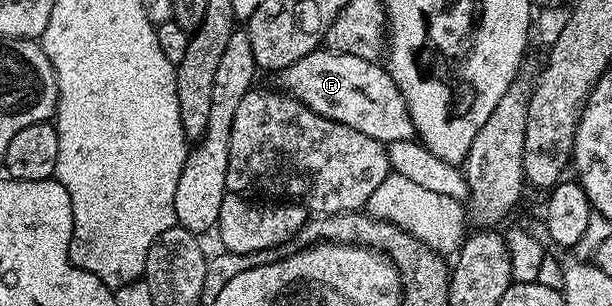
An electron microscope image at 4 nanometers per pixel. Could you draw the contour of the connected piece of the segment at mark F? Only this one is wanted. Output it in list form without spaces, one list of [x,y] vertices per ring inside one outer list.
[[[317,50],[306,54],[306,58],[298,58],[289,68],[278,74],[279,87],[287,95],[302,102],[314,114],[322,114],[322,118],[330,118],[342,126],[350,126],[350,130],[359,130],[362,134],[370,134],[370,138],[387,146],[399,140],[410,140],[416,136],[416,128],[412,125],[410,114],[406,110],[406,102],[394,82],[390,78],[387,67],[377,61],[366,58],[354,58],[354,54],[338,54],[327,50]]]

